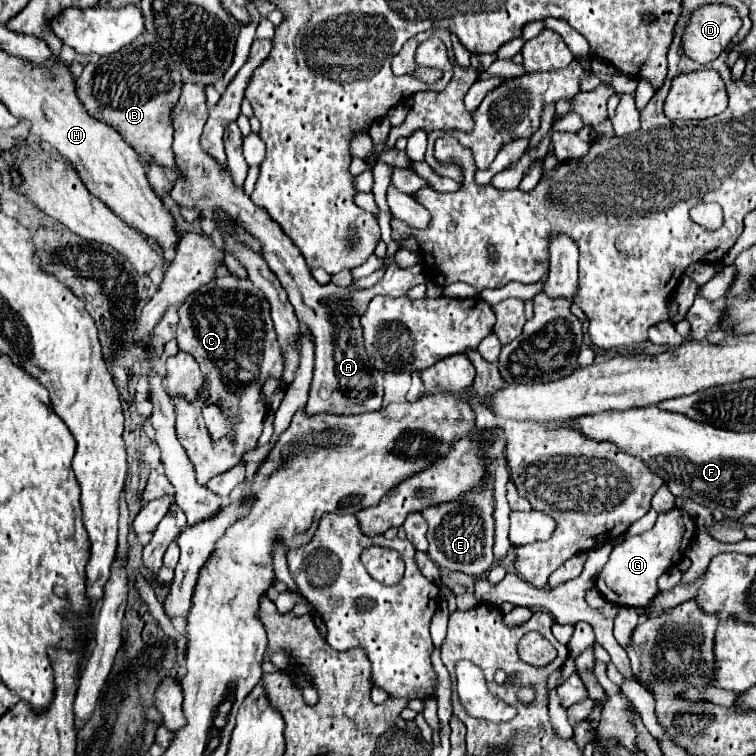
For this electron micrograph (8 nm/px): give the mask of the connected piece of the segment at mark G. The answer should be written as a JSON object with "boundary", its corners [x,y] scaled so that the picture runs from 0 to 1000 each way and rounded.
{"boundary":[[[889,673],[873,679],[868,694],[841,710],[828,710],[825,718],[815,721],[807,731],[804,745],[788,763],[788,776],[794,784],[817,803],[857,803],[860,795],[870,787],[870,763],[886,750],[897,747],[907,724],[921,708],[921,692],[902,673]]]}

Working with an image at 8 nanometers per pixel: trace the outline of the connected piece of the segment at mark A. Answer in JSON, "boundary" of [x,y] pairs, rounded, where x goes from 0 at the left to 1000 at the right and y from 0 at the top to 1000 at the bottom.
{"boundary":[[[243,110],[241,126],[235,139],[230,142],[230,202],[233,216],[241,224],[241,231],[233,237],[233,245],[228,250],[228,263],[235,271],[243,274],[262,274],[270,279],[272,287],[280,284],[280,276],[299,279],[307,290],[315,292],[328,308],[333,308],[339,316],[347,319],[349,343],[354,353],[365,361],[373,380],[381,385],[381,396],[394,417],[397,427],[405,427],[405,433],[415,443],[418,454],[418,483],[415,483],[415,501],[410,509],[410,525],[405,536],[405,546],[444,546],[444,549],[460,549],[460,546],[481,546],[481,544],[500,544],[505,541],[505,491],[495,488],[489,480],[489,472],[484,470],[484,462],[479,459],[479,430],[476,419],[479,411],[484,411],[489,396],[495,390],[516,390],[529,393],[537,390],[542,380],[550,374],[566,374],[566,366],[561,361],[558,351],[532,356],[521,345],[516,348],[516,356],[511,356],[511,364],[489,382],[471,382],[466,377],[447,380],[442,374],[421,377],[413,361],[407,358],[399,335],[394,327],[373,311],[370,300],[357,290],[357,284],[339,274],[331,261],[323,255],[320,247],[310,247],[310,239],[304,237],[304,226],[296,221],[288,221],[272,200],[265,194],[265,179],[275,157],[275,142],[272,142],[272,126],[270,118],[254,110]]]}

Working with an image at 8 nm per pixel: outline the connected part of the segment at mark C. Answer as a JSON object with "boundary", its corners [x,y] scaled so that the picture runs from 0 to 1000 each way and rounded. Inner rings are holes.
{"boundary":[[[307,361],[286,366],[283,374],[267,377],[238,406],[238,427],[233,448],[238,462],[251,467],[270,496],[270,509],[262,517],[262,528],[249,533],[243,525],[228,525],[233,538],[233,570],[235,583],[246,594],[251,612],[257,615],[265,642],[280,631],[302,623],[317,612],[317,604],[341,591],[347,573],[347,557],[352,552],[352,536],[347,530],[347,509],[354,501],[370,501],[376,491],[373,470],[365,451],[365,438],[357,422],[357,401],[331,369],[315,369]],[[286,533],[299,549],[315,549],[310,570],[283,586],[278,570],[267,554],[267,538]]]}

